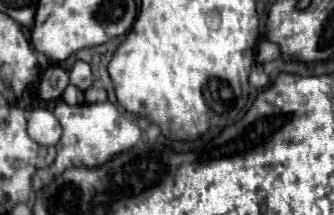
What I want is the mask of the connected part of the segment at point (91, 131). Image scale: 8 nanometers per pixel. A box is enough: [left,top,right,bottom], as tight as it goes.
[32,100,140,192]

